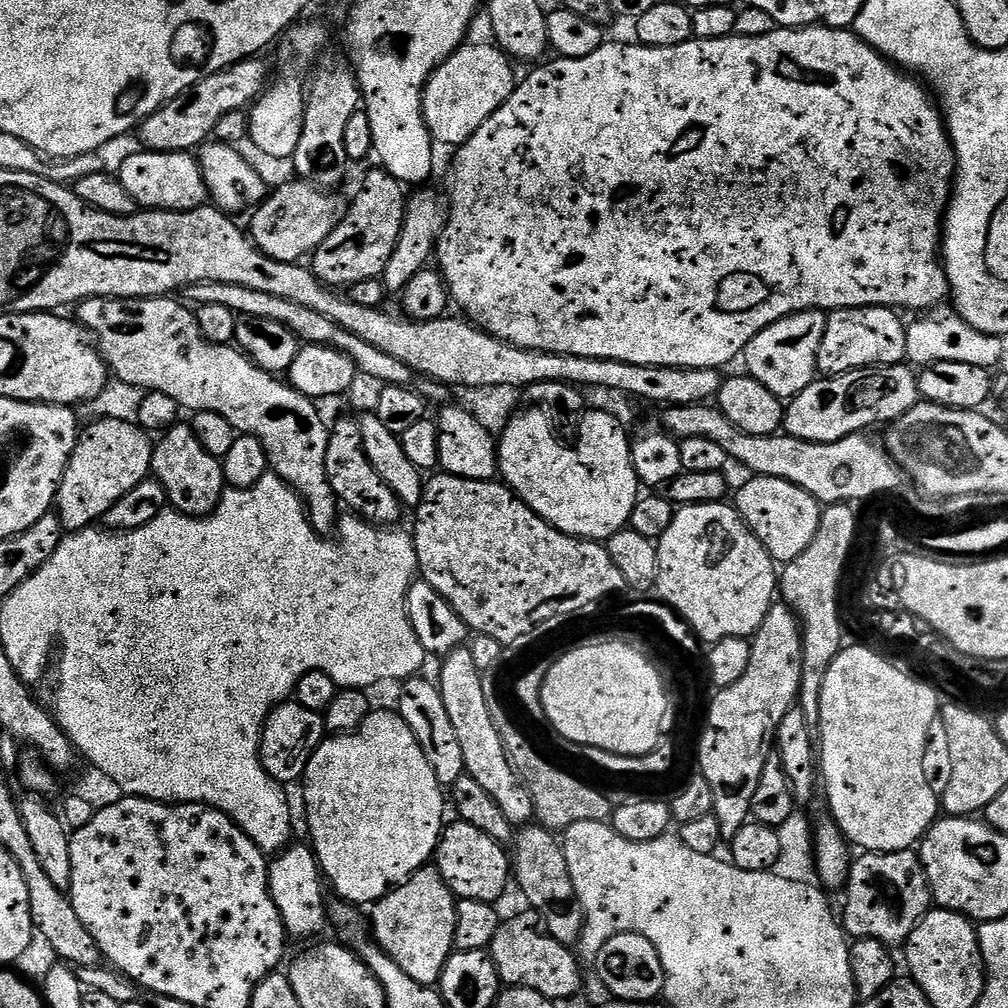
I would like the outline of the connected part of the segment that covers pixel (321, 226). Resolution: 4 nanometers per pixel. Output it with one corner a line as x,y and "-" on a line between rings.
292,178
279,185
252,213
250,239
270,258
287,264
307,261
330,238
342,215
342,204
325,190
303,178

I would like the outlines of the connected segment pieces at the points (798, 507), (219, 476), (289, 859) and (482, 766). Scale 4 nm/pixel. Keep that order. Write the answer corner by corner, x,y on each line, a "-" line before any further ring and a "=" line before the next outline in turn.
752,476
740,488
734,507
751,532
764,543
773,561
787,562
798,558
814,542
820,532
820,501
798,486
782,478
=
188,422
175,423
155,441
151,475
163,482
169,505
187,516
209,516
226,491
223,463
198,442
=
307,843
296,844
284,849
268,865
268,889
278,906
278,914
284,923
284,931
296,940
312,940
329,927
328,900
324,896
326,881
321,873
316,853
=
466,646
456,648
443,659
441,664
443,666
440,680
438,679
438,687
443,696
450,722
453,723
454,734
461,743
465,773
481,784
482,790
490,795
494,802
497,802
502,814
506,815
514,828
529,825
535,817
533,798
513,770
501,736
494,726
482,689
482,673
474,664
471,649

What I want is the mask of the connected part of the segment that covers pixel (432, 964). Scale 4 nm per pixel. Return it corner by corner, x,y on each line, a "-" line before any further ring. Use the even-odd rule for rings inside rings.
434,866
419,868
409,880
392,889
370,908
370,927
377,946
414,982
439,985
440,975
456,943
457,899

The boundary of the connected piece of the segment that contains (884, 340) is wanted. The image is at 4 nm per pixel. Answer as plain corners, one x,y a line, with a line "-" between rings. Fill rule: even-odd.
838,308
827,313
826,330
818,346
816,370
821,377
841,376
859,368
882,368
890,364
903,364
906,360
905,321
900,321
895,311
890,308

